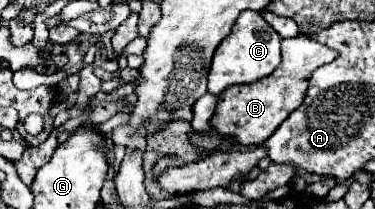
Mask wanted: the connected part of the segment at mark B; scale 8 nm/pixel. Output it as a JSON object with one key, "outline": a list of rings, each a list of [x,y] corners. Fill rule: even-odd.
{"outline":[[[296,35],[292,39],[282,39],[282,63],[266,79],[260,79],[258,83],[228,87],[218,97],[216,113],[210,125],[222,131],[222,135],[234,137],[240,145],[262,145],[278,129],[278,125],[302,105],[308,91],[310,75],[318,67],[334,61],[336,57],[338,53],[334,49],[328,49],[312,37]]]}

